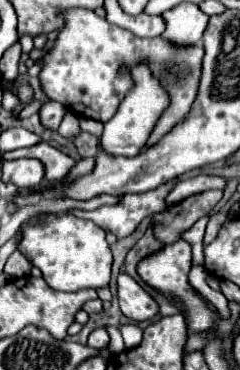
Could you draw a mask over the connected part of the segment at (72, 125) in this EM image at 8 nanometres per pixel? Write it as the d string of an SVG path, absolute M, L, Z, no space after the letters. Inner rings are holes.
M67 113L59 125L59 135L65 137L65 139L75 139L79 133L81 133L81 127L79 127L79 117L75 113Z

